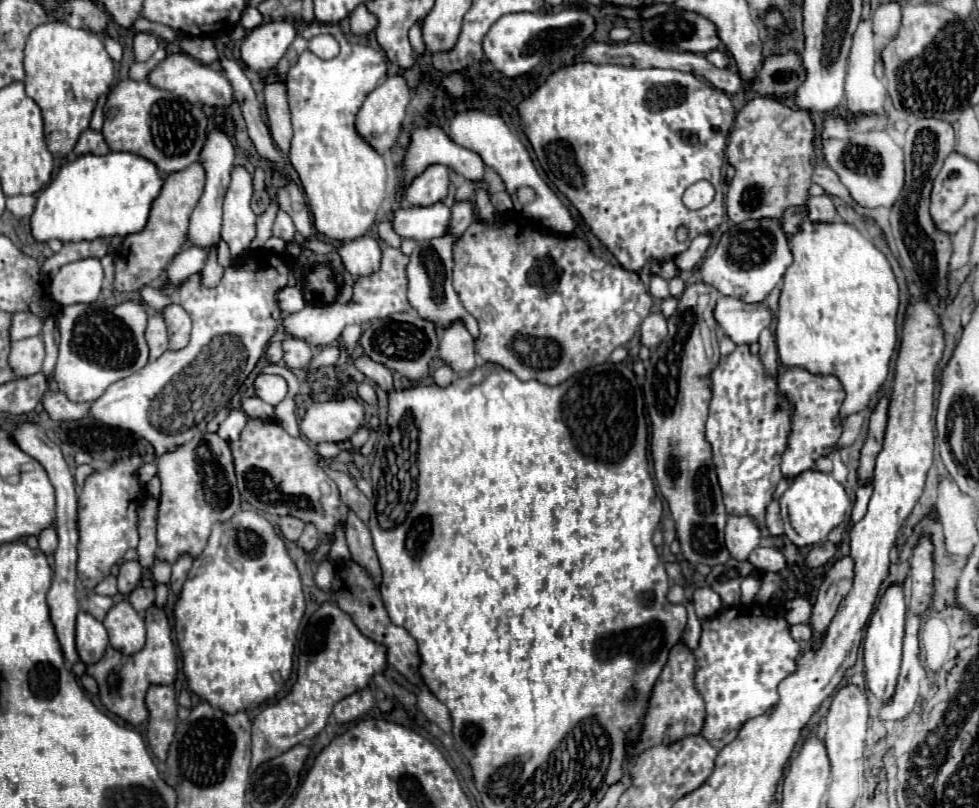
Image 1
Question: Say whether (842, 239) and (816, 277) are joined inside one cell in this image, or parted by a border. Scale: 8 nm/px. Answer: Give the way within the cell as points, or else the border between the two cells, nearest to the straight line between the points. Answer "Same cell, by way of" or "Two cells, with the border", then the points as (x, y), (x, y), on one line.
Same cell, by way of (822, 253)

